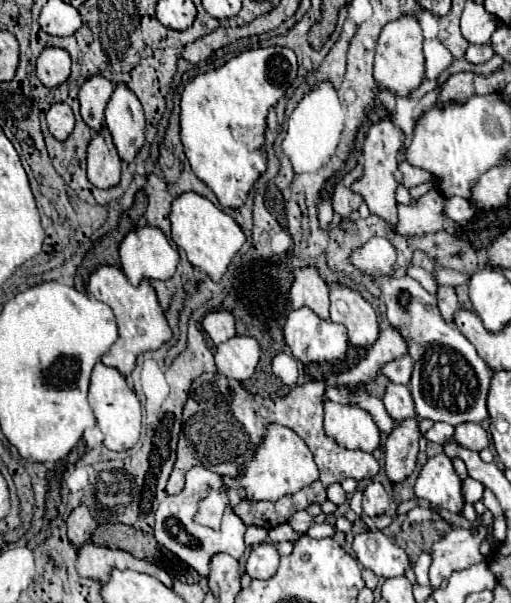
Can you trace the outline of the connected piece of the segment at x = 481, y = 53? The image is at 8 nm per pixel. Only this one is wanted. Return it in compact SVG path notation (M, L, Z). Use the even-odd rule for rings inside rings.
M471 44L471 46L467 48L467 54L465 54L465 58L467 58L469 62L473 62L473 64L487 62L491 56L493 56L493 48L491 48L491 44L481 44L481 46Z

